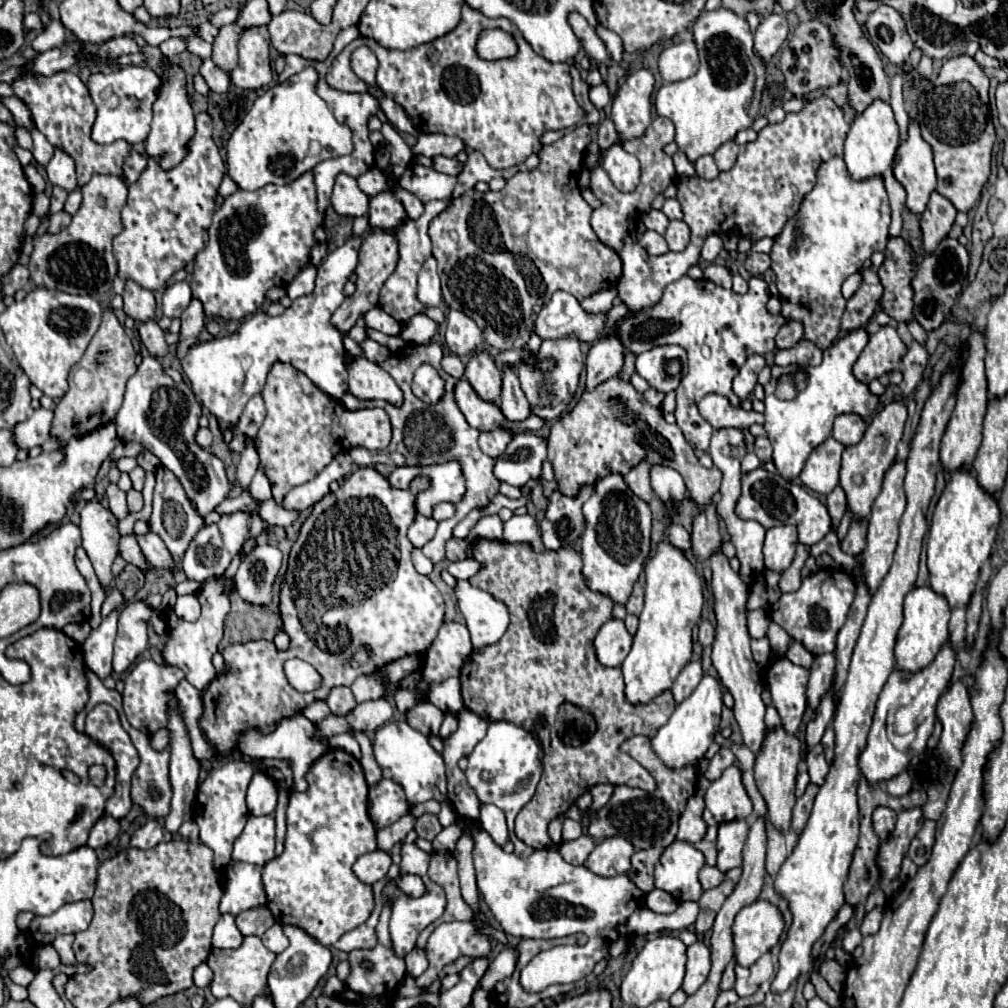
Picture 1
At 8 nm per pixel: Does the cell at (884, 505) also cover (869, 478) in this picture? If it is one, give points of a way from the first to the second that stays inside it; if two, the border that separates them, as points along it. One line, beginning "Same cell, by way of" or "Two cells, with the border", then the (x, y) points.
Two cells, with the border (861, 557), (865, 549), (867, 524), (871, 515), (872, 505), (880, 494), (886, 471), (895, 461)

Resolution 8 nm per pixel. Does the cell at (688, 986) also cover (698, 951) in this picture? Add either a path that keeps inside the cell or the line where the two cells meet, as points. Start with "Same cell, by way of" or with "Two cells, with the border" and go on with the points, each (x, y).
Same cell, by way of (695, 969)

